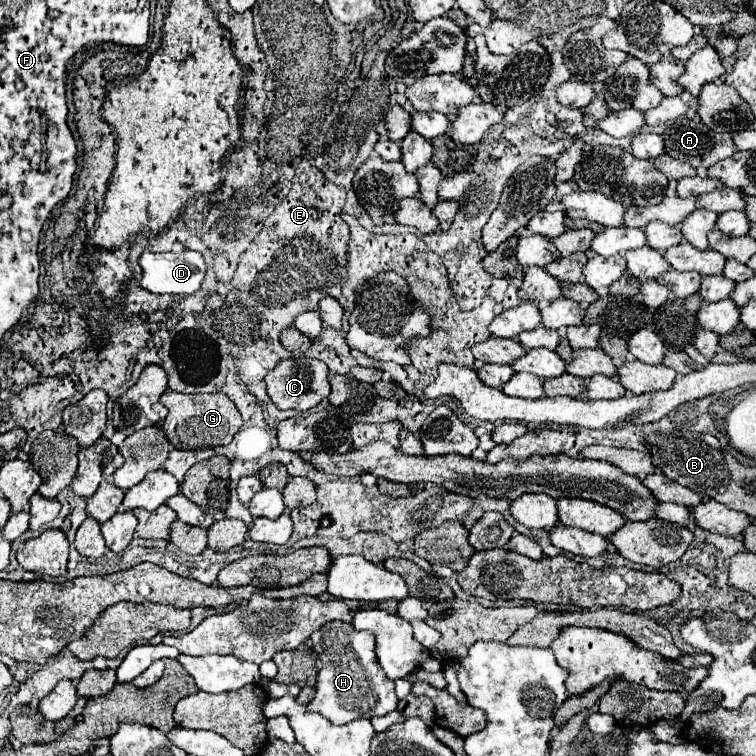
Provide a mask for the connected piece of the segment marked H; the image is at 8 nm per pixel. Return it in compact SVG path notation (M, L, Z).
M330 621L312 633L312 647L322 661L316 681L316 695L308 703L312 711L326 715L332 723L346 723L358 717L382 717L398 707L394 681L386 677L374 653L374 635L370 631L356 631L352 623Z

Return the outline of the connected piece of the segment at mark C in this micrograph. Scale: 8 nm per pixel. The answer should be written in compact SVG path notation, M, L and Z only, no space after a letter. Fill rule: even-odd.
M296 357L296 359L282 359L266 377L266 393L278 409L298 409L308 411L310 407L318 405L322 399L330 395L328 383L328 367L318 359Z

